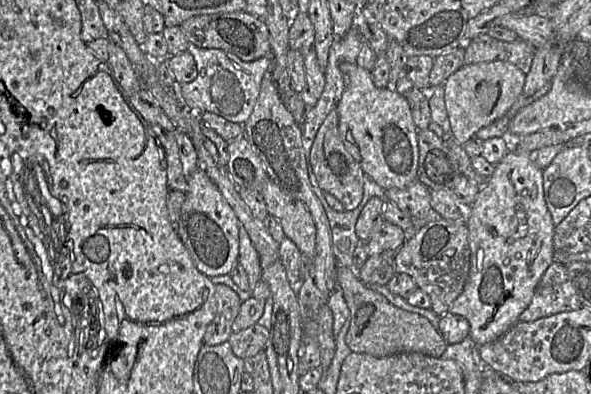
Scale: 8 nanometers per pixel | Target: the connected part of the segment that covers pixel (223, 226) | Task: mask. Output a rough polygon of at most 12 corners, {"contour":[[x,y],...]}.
{"contour":[[205,170],[188,179],[178,235],[207,277],[238,263],[240,222]]}

